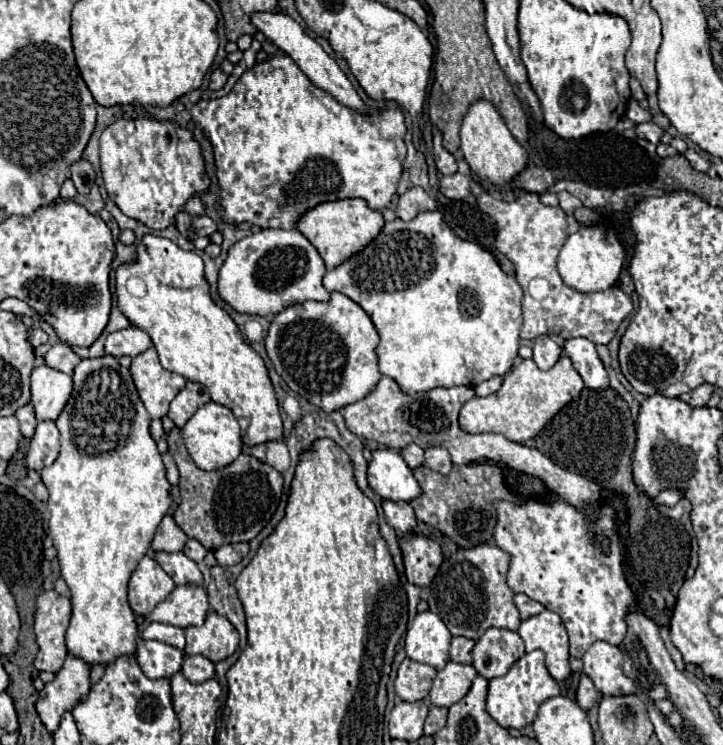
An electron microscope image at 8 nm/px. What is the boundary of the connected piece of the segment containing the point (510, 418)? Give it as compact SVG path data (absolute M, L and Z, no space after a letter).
M563 355L549 371L541 371L533 359L521 361L505 377L497 393L489 397L475 397L467 401L459 415L459 425L467 433L501 433L509 441L523 443L533 439L547 421L557 415L571 399L579 397L583 389L583 379L575 371L571 359Z

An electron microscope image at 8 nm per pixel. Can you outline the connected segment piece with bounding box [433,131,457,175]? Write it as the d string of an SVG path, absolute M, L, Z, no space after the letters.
M435 131L433 135L433 153L435 153L435 165L443 175L453 175L457 171L457 161L455 157L443 147L443 135L441 131Z

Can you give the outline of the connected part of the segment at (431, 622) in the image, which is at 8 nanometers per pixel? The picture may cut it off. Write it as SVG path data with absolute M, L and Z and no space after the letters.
M431 611L417 613L405 635L407 657L419 663L427 663L437 671L449 661L451 633L445 623Z

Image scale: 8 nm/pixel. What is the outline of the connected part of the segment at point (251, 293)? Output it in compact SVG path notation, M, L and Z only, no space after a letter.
M255 229L229 249L219 269L217 293L237 313L259 317L277 315L295 303L329 301L331 295L321 283L325 271L321 255L297 229Z

